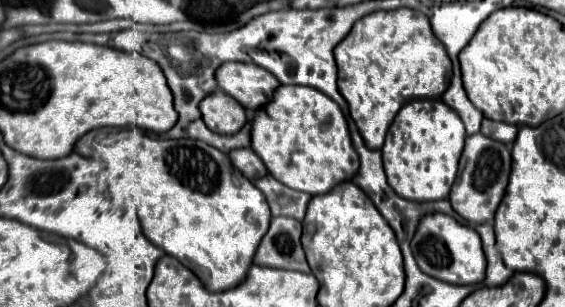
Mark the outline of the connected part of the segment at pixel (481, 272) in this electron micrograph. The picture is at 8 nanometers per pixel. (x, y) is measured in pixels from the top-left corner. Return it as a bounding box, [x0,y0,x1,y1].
[412,213,486,285]

